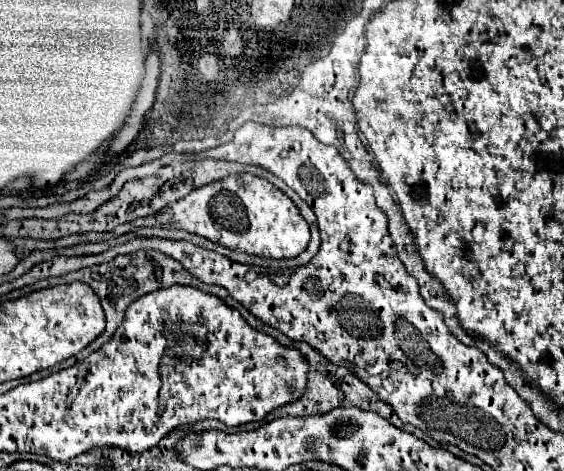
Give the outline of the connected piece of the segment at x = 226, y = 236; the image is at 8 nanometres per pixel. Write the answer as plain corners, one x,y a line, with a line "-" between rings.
251,173
229,175
227,179
201,185
175,205
169,205
157,213
155,221
157,225
167,225
173,223
173,217
177,217
177,229
197,233
229,249
261,257
295,257
303,253
309,243
307,221
299,215
295,203
267,179

